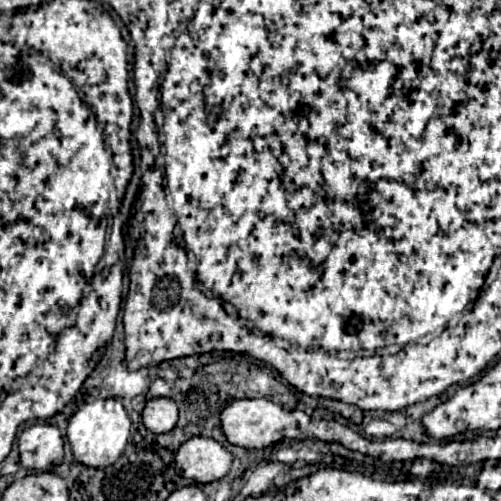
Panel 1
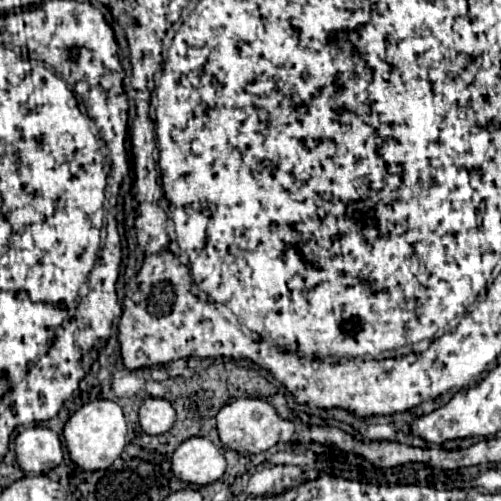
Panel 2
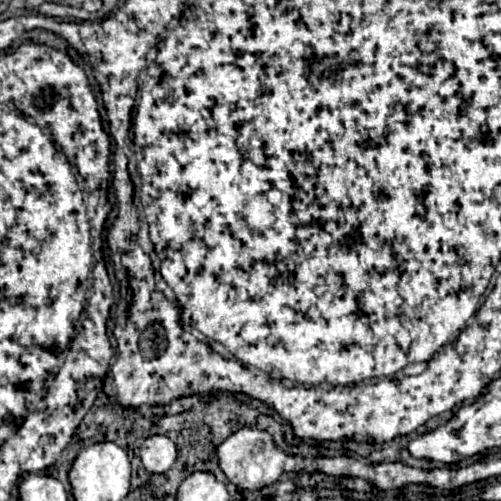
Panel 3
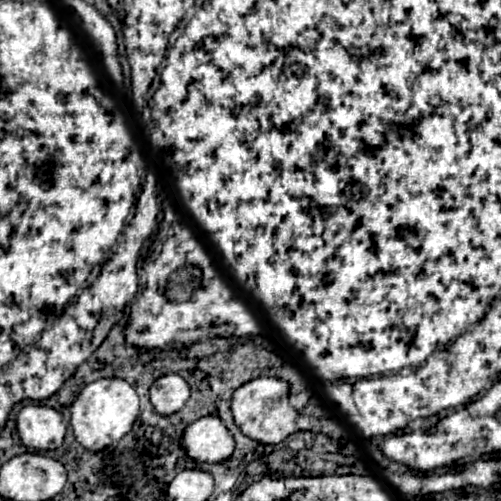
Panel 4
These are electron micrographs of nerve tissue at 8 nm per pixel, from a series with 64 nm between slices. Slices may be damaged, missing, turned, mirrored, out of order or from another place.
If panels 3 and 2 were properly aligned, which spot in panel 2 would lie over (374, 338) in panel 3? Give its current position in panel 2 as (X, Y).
(376, 318)

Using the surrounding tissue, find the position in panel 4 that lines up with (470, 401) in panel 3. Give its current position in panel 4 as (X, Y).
(457, 405)

